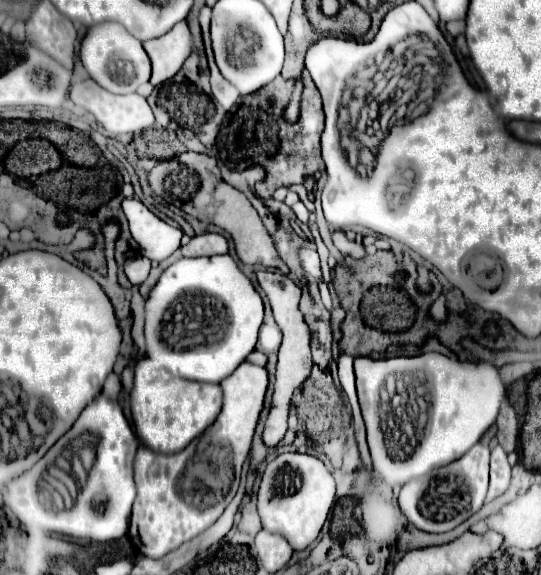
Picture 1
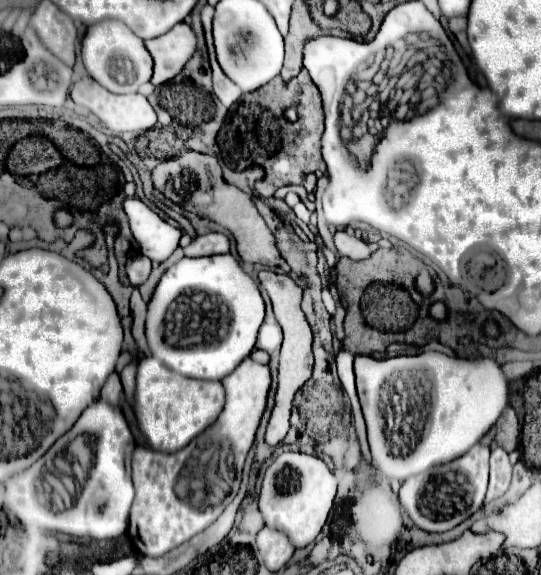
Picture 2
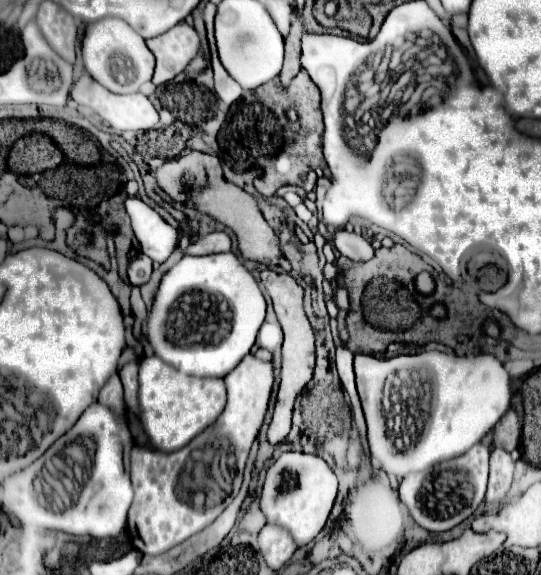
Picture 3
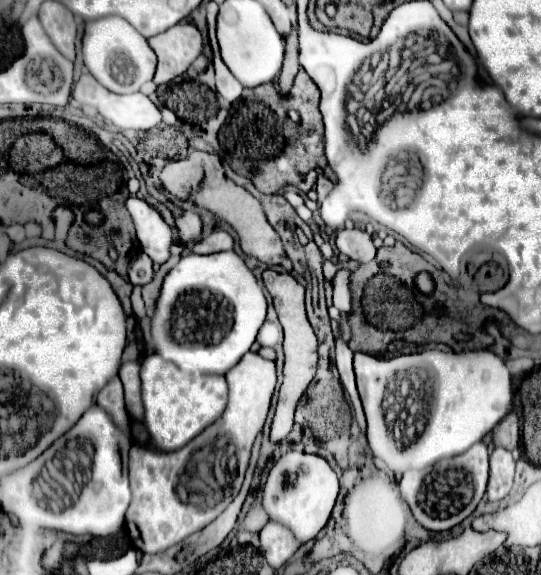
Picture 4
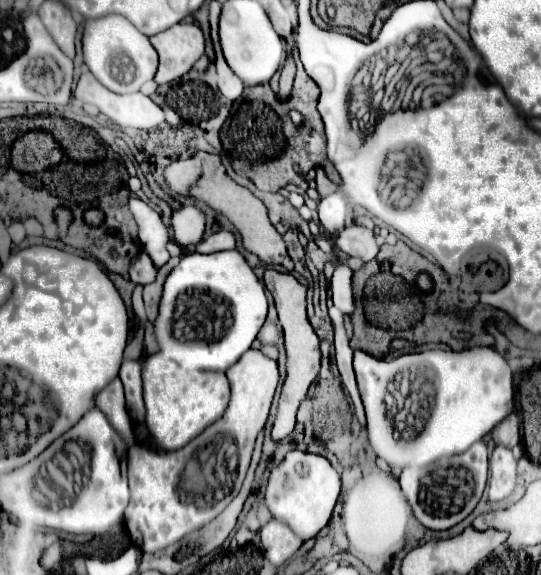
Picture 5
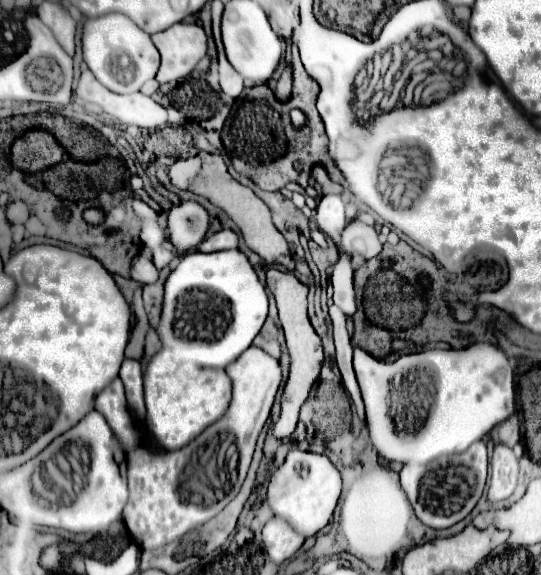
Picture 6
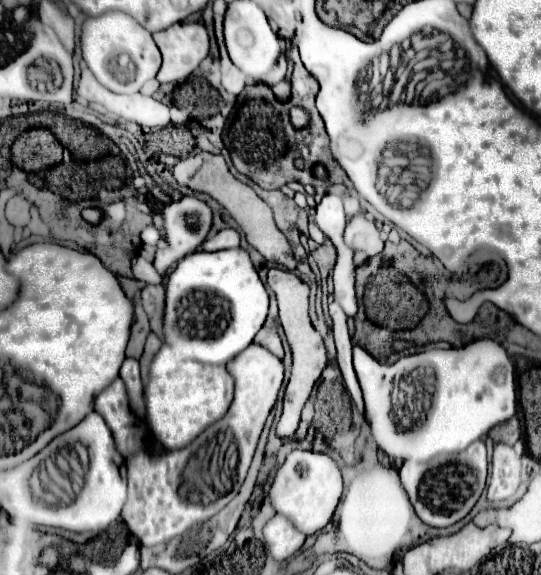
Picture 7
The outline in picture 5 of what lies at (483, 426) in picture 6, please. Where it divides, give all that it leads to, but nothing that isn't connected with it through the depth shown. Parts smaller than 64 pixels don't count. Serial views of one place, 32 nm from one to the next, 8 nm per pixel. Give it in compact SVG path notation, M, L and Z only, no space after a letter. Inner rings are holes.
M472 348L462 352L426 350L422 352L422 366L434 372L434 398L430 406L430 418L414 440L398 442L394 438L392 424L386 418L384 396L388 394L388 384L402 364L390 364L388 360L378 360L366 352L354 352L354 372L360 388L360 396L368 418L368 440L378 456L378 460L388 462L390 472L400 476L408 466L428 466L440 458L456 456L466 452L474 442L482 440L498 422L502 422L514 410L514 388L512 372L506 360L492 348Z

